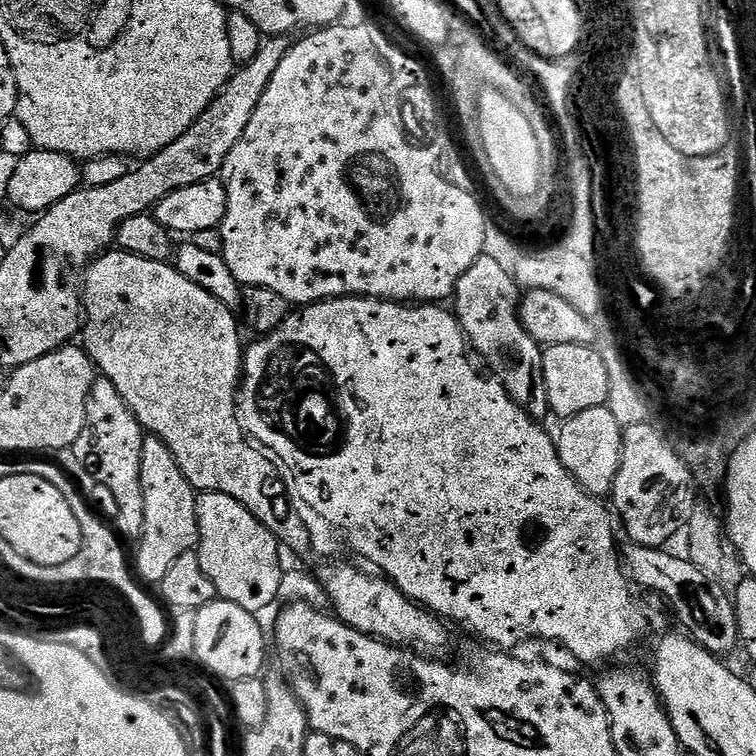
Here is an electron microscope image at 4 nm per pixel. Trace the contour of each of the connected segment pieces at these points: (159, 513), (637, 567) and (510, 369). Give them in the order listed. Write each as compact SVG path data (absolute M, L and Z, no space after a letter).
M145 435L142 442L142 502L146 506L144 525L138 537L140 545L136 548L136 560L134 556L134 572L145 585L158 586L166 578L170 566L182 558L182 554L193 551L199 542L198 517L195 514L196 489L186 482L186 474L178 470L178 462L174 462L174 454L170 454L170 446L162 442L157 436Z
M631 542L622 548L622 567L631 583L657 592L672 607L676 620L687 635L713 654L737 651L740 627L736 617L735 599L719 584L715 575L703 572L683 555L675 556L664 548L651 548Z
M483 255L477 258L474 266L470 266L470 270L466 270L466 274L462 274L462 278L458 278L454 311L475 355L480 355L497 372L493 373L532 419L543 421L544 415L547 417L550 412L546 398L546 374L542 374L544 348L530 338L520 321L521 295L518 281L506 274L494 258Z

